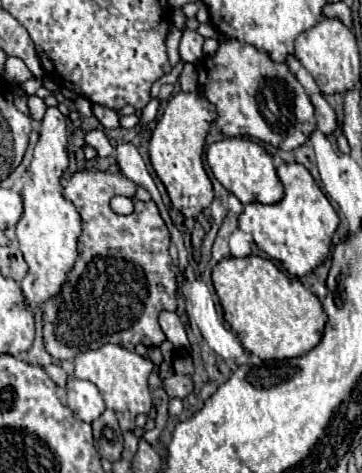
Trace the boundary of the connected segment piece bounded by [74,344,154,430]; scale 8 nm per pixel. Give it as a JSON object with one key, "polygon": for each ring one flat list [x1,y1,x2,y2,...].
{"polygon":[[106,344,98,350,82,352,74,358,74,376,80,380,88,380,98,386,106,408,114,410,118,414,118,422,124,428,134,428,136,416,146,416,152,408,152,394,148,386,148,374,152,372,154,364,148,358,138,356,136,352,130,352,118,344]]}

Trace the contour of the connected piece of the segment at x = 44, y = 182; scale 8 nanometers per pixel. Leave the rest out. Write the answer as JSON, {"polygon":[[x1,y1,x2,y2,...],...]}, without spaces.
{"polygon":[[48,108,42,118,40,140,34,148,34,158,28,166,30,182,22,188,24,214,16,224,16,238,24,260,28,264,28,274,22,280,22,292,26,304,44,304,48,298,56,296,66,282,66,274,74,266,78,256,76,242,82,230,80,214,62,196,62,174,68,170,68,136,66,136,66,118,58,108]]}

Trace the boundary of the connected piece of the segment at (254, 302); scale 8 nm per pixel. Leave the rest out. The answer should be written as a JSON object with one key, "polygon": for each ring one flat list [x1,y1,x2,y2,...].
{"polygon":[[224,258,214,266,212,282,226,322,250,354,256,354,262,360,298,358,320,342,328,322,320,300,298,280,280,272,268,258]]}

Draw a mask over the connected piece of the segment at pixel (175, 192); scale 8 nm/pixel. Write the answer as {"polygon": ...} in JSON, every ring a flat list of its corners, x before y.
{"polygon":[[178,92,166,104,162,118,158,120,152,136,150,136,150,162,156,176,166,186,172,206,180,210,184,216,196,216,204,208,210,206,214,198,214,190,210,178,202,166,202,150,204,138,208,134,210,124,216,120,214,104,210,104,200,92]]}

